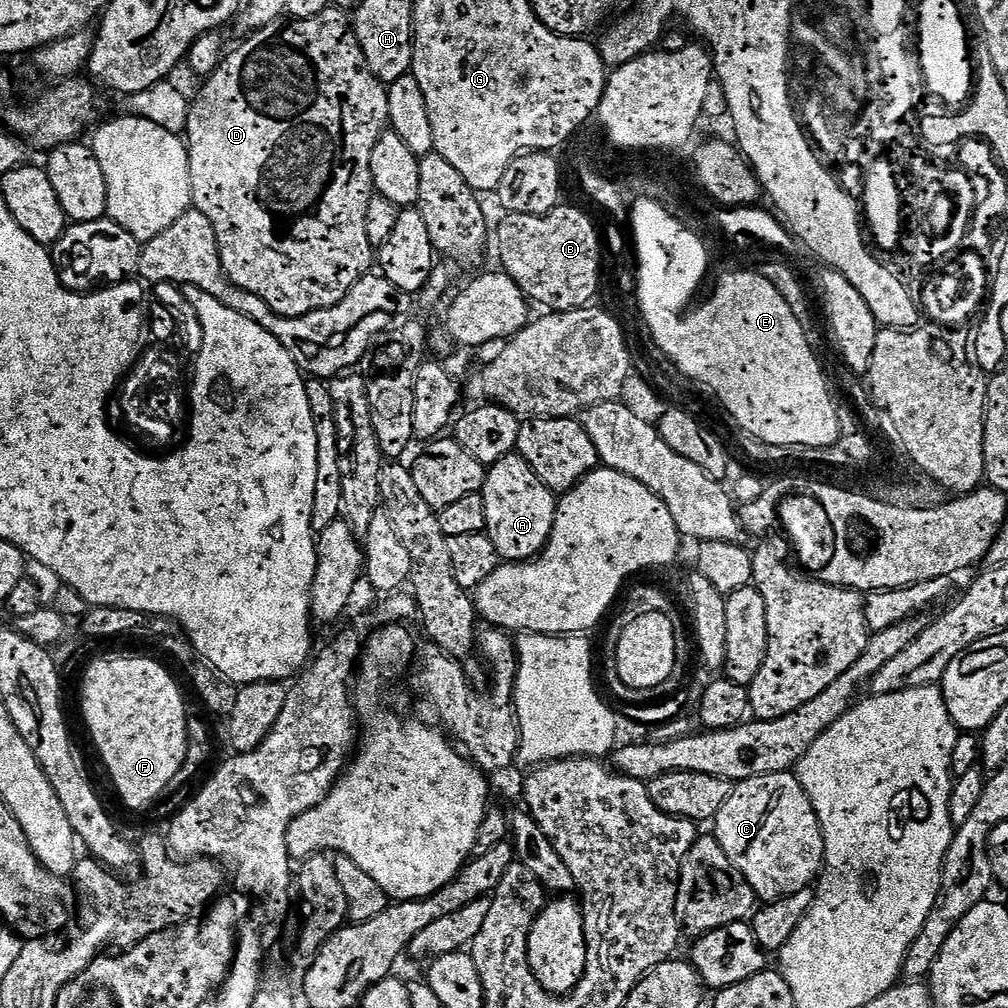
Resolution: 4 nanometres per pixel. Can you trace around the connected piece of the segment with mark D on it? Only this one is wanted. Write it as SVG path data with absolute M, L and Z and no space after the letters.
M327 8L322 14L314 14L314 18L292 20L277 36L272 34L272 28L262 28L240 42L244 44L238 45L229 56L227 53L219 66L207 73L205 80L208 81L201 86L196 100L194 96L191 101L186 143L192 208L206 214L210 220L216 235L220 264L231 284L235 284L239 291L253 292L262 298L278 316L305 316L342 302L349 290L373 269L374 245L366 233L366 211L375 191L370 158L378 138L389 127L389 98L387 87L380 83L366 62L349 17L339 8Z

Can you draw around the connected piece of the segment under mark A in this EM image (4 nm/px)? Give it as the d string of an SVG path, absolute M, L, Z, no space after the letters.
M518 454L504 456L484 477L484 524L501 561L519 562L540 555L547 546L556 517L557 497Z

